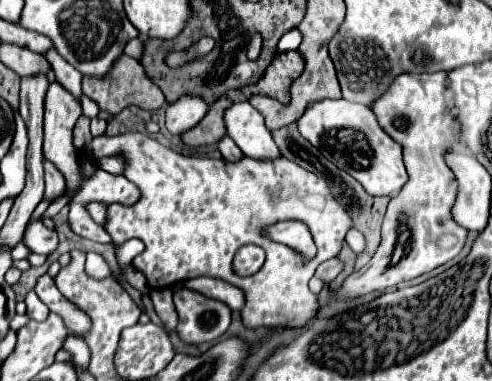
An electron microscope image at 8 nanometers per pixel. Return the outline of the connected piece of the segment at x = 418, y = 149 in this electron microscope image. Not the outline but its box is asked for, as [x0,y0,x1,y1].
[337,71,467,299]

